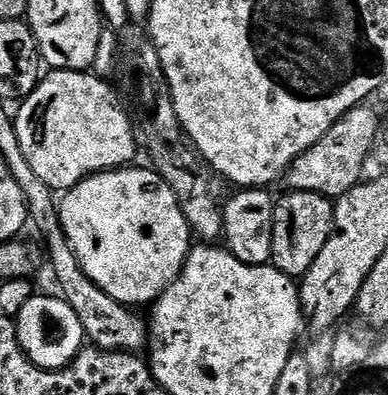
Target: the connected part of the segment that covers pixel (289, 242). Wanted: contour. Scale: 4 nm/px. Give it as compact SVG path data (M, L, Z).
M293 190L284 195L275 204L270 265L276 266L288 278L299 280L313 268L313 260L317 260L321 248L325 248L325 240L329 240L335 226L335 208L332 199L313 192Z

